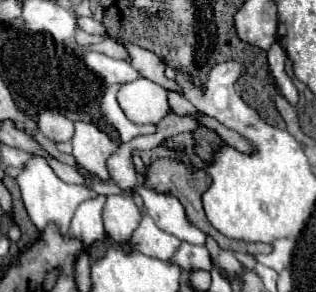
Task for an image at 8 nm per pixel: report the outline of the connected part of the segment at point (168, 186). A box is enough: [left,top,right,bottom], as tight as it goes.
[143,159,271,255]

